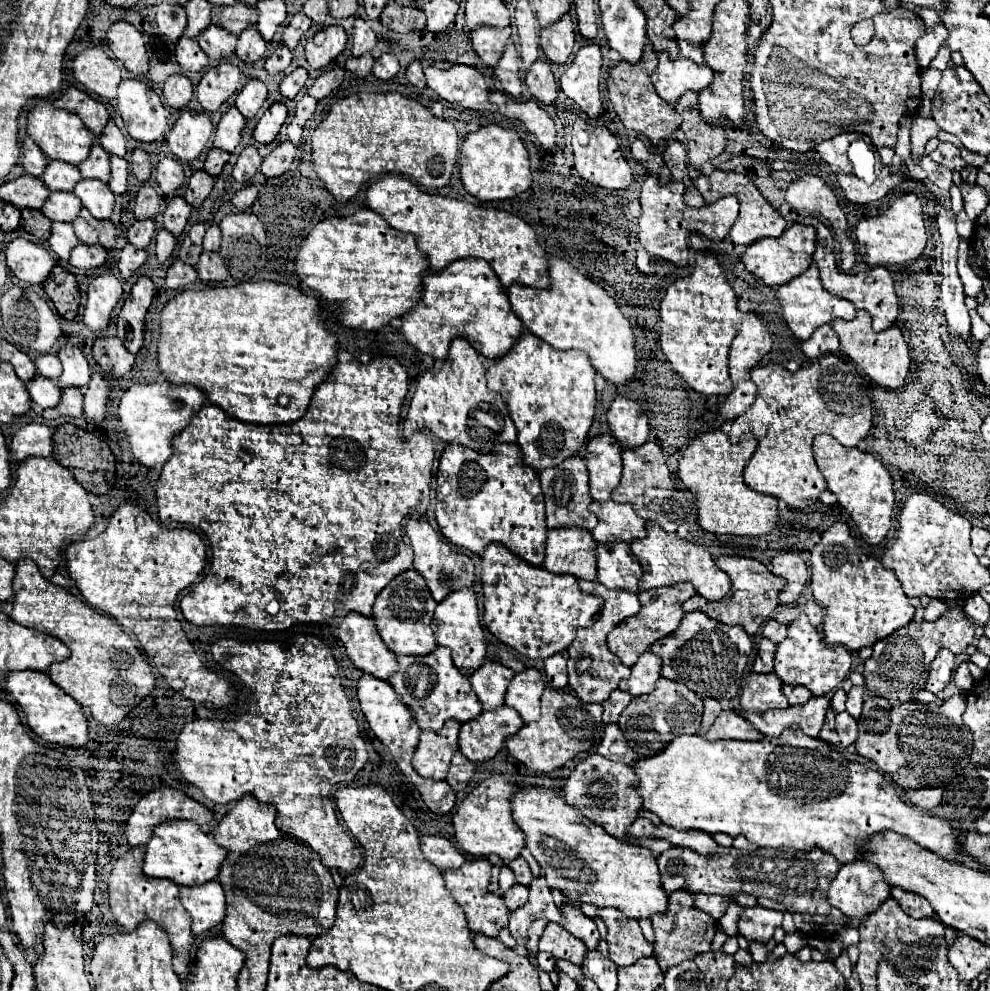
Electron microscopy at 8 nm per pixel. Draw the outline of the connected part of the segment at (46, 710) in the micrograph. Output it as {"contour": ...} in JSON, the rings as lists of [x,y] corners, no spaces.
{"contour":[[[13,671],[7,675],[7,691],[21,705],[29,729],[39,735],[47,743],[63,745],[63,747],[83,747],[89,741],[87,735],[87,719],[83,715],[83,707],[69,697],[63,689],[59,689],[47,673],[37,671]]]}

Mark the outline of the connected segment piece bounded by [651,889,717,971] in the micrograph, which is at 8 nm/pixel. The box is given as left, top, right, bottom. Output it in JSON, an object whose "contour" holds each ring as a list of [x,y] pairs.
{"contour":[[[683,889],[683,895],[669,895],[669,905],[677,905],[681,907],[677,909],[669,909],[665,915],[655,915],[653,921],[653,929],[655,929],[655,959],[659,963],[659,967],[663,971],[667,971],[669,967],[687,961],[687,959],[695,959],[697,953],[705,953],[711,947],[711,941],[715,937],[717,931],[717,921],[713,921],[713,917],[709,917],[707,913],[701,913],[699,909],[689,909],[693,907],[693,897],[689,891]]]}

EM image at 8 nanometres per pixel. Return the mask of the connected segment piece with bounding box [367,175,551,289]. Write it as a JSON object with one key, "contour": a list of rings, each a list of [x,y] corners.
{"contour":[[[385,175],[377,183],[373,183],[367,191],[367,207],[371,211],[379,213],[393,229],[411,233],[417,239],[417,247],[429,257],[433,271],[445,269],[449,263],[453,263],[457,259],[481,257],[493,267],[493,271],[499,277],[503,287],[511,287],[513,283],[537,287],[537,289],[549,289],[551,287],[547,253],[539,245],[535,231],[521,217],[517,217],[513,213],[505,213],[499,209],[483,209],[483,207],[471,205],[467,201],[459,201],[459,199],[451,199],[451,197],[443,197],[443,195],[429,195],[399,175]]]}

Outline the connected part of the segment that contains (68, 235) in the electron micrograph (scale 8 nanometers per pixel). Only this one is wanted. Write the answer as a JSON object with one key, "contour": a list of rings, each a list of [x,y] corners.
{"contour":[[[53,223],[51,237],[47,243],[61,261],[69,261],[69,253],[73,247],[79,245],[79,239],[77,239],[71,223]]]}

